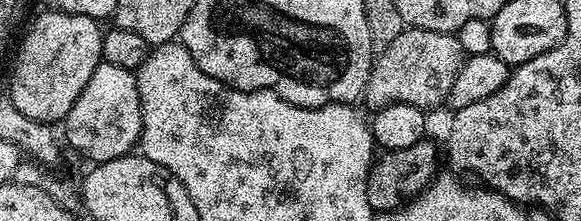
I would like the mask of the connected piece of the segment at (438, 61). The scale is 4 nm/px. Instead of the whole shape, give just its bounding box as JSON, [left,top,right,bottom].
[362,27,466,110]

